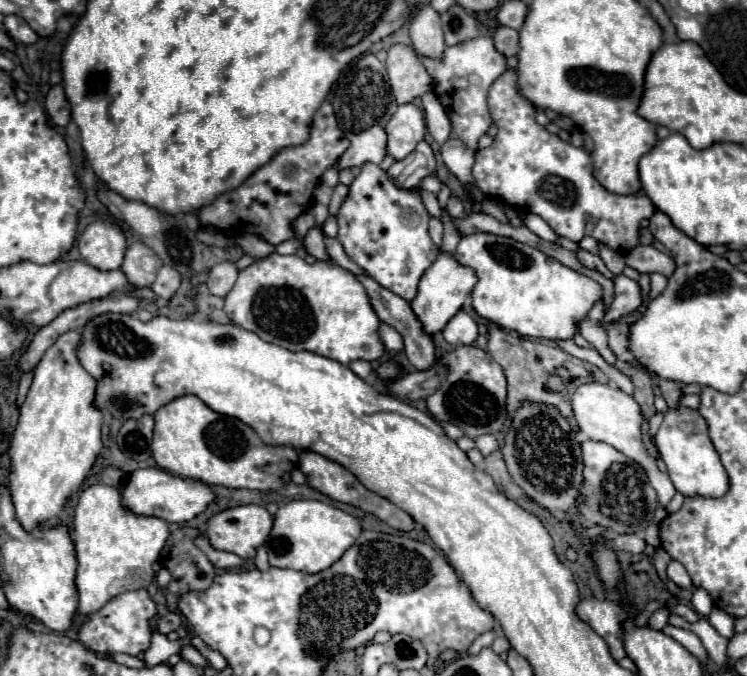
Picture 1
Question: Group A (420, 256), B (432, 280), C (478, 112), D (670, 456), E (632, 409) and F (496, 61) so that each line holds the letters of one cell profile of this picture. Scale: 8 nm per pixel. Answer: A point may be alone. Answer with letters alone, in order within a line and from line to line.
A
B
C F
D
E

